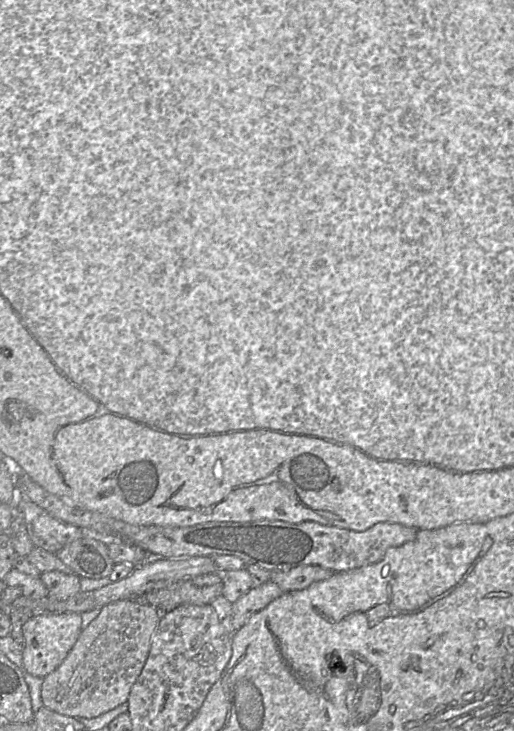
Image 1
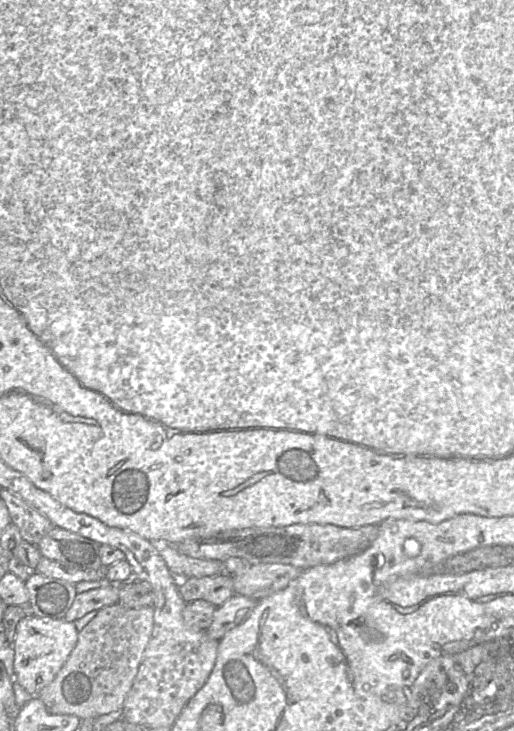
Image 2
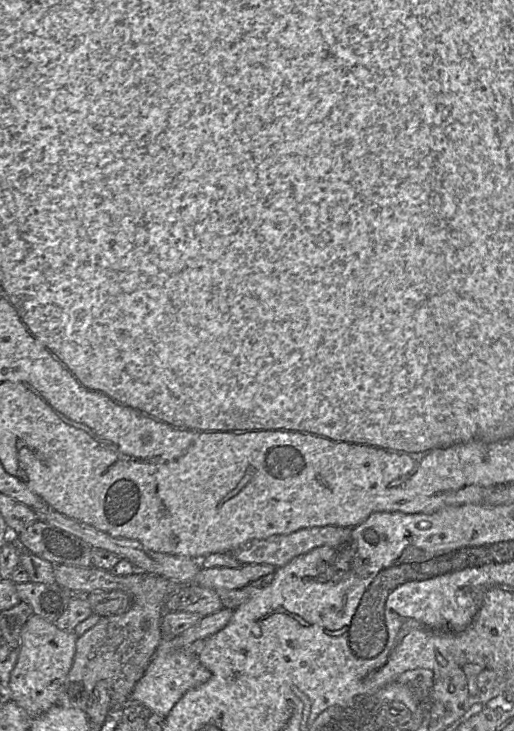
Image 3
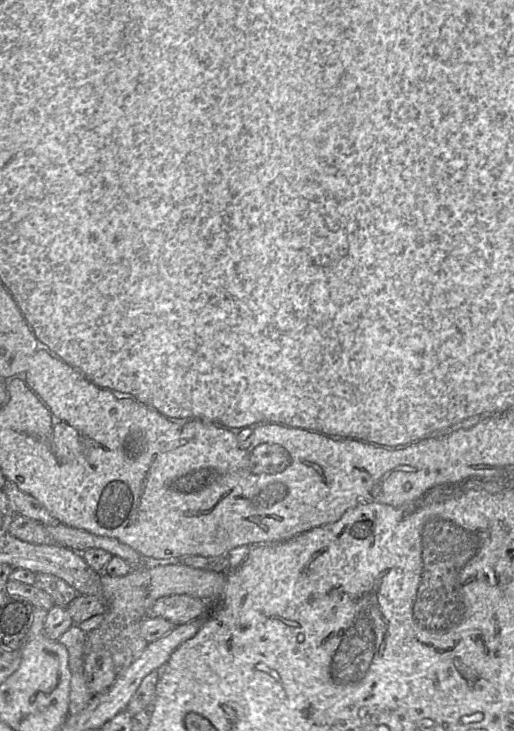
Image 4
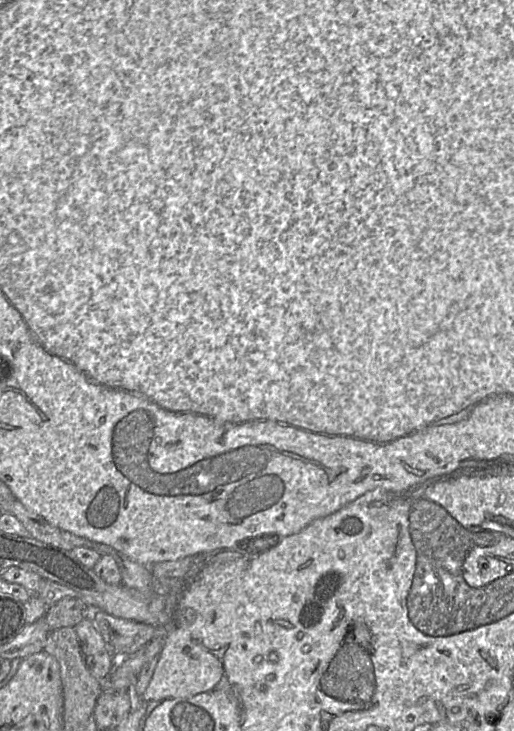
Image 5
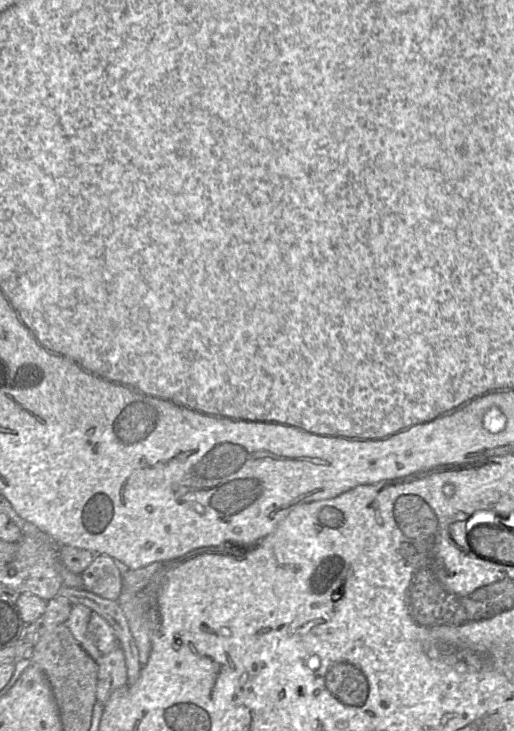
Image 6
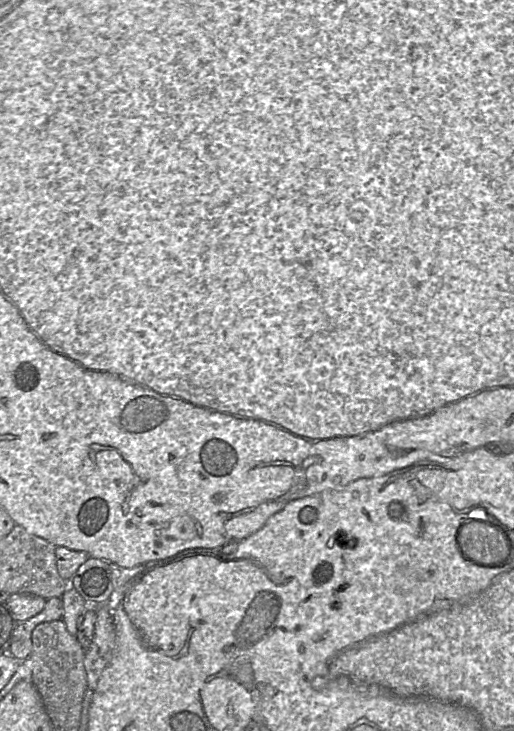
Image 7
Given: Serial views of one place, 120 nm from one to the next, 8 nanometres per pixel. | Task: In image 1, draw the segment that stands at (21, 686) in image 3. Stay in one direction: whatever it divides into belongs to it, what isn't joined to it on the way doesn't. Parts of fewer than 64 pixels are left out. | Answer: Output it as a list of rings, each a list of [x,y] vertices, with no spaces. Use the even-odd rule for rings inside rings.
[[[34,613],[22,626],[24,647],[22,649],[23,668],[33,676],[45,678],[53,672],[66,658],[77,641],[81,629],[81,614]]]

